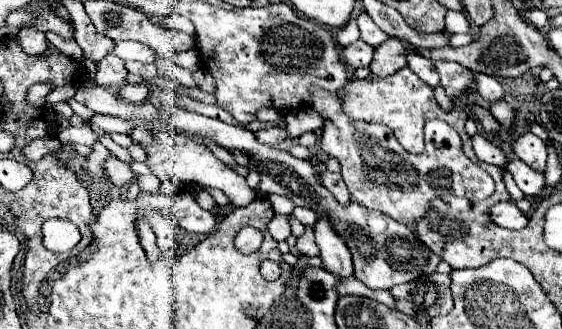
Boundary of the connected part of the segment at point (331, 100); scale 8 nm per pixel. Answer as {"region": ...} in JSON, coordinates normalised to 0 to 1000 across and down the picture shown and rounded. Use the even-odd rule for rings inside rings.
{"region":[[[555,264],[555,331],[577,362],[577,392],[569,410],[569,447],[584,477],[605,489],[609,544],[619,562],[626,605],[655,635],[669,635],[719,684],[737,684],[737,672],[762,641],[762,611],[776,593],[819,593],[836,611],[868,605],[879,587],[875,538],[840,495],[826,459],[815,404],[783,362],[769,362],[754,383],[758,453],[733,471],[712,447],[694,386],[680,374],[626,368],[612,337],[609,313],[587,277]],[[790,477],[790,520],[779,520],[776,483]]]}

